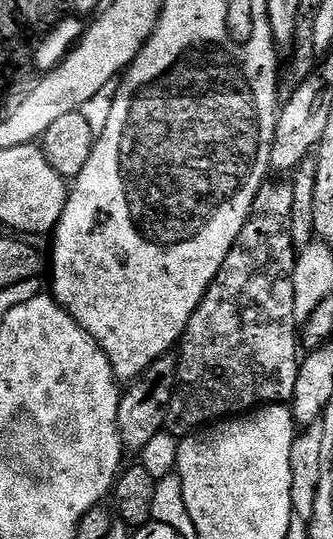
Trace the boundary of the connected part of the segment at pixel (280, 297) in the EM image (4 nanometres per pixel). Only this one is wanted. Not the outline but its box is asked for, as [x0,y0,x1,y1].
[165,181,301,437]

